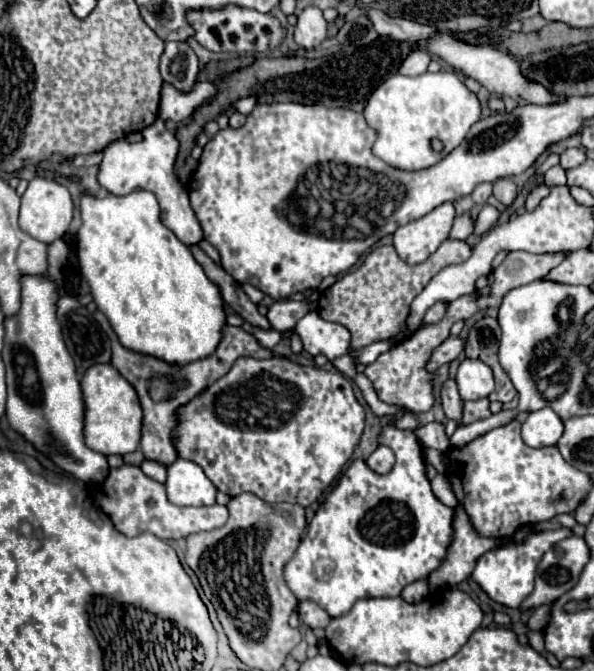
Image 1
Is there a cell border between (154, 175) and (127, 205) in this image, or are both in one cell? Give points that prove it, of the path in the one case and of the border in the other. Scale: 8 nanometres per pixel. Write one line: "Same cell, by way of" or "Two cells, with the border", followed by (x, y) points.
Two cells, with the border (105, 193), (123, 196), (137, 189), (151, 191), (151, 193), (157, 196), (157, 201), (160, 205), (160, 218), (163, 225), (166, 225), (175, 234)

